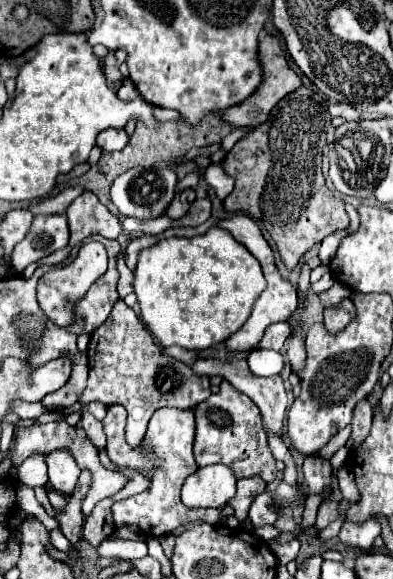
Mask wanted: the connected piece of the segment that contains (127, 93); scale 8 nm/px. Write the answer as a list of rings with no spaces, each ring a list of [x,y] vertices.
[[[125,78],[123,80],[122,86],[117,92],[117,96],[123,101],[130,102],[139,97],[140,93],[138,92],[130,78]]]

